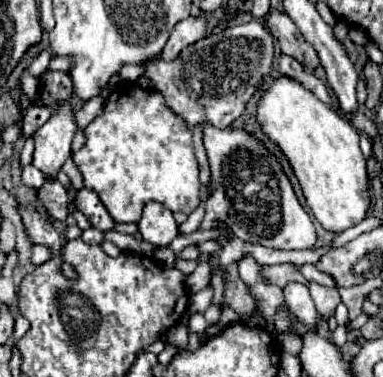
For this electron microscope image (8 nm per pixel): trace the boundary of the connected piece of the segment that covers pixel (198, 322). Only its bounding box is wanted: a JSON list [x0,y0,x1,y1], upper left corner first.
[188,312,208,334]

